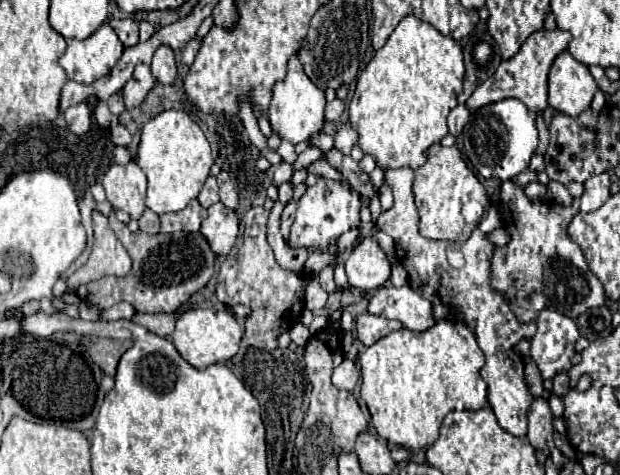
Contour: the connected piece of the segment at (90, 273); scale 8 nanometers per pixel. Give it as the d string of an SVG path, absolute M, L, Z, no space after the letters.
M93 210L93 250L85 266L67 278L69 292L77 292L81 284L99 280L103 276L125 276L131 270L131 258L123 244L117 240L107 218Z

